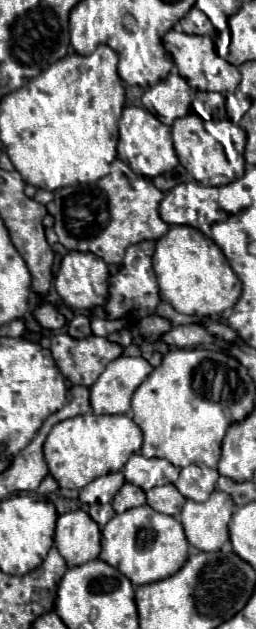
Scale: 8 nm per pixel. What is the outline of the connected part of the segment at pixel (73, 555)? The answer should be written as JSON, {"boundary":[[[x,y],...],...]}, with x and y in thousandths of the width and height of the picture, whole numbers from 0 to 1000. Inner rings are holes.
{"boundary":[[[320,811],[227,824],[211,862],[266,900],[336,897],[391,881],[391,839]]]}

